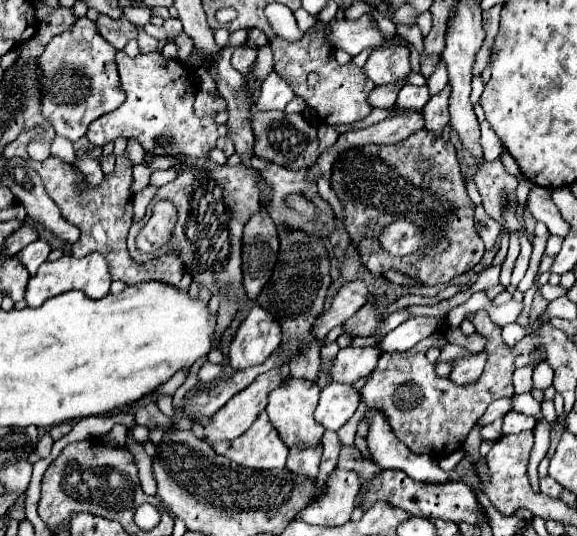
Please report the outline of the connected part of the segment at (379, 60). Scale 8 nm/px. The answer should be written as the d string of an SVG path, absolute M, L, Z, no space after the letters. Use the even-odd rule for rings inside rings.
M407 47L373 49L367 63L363 65L363 73L375 85L387 85L399 79L407 79L407 75L411 73L409 49Z

